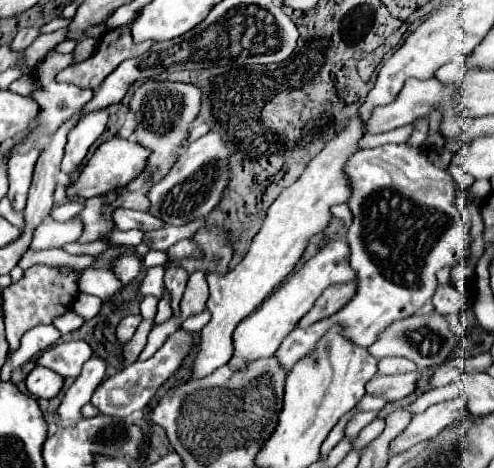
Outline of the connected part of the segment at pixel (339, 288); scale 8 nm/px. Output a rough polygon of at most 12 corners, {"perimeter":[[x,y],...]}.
{"perimeter":[[332,285],[326,289],[310,313],[300,319],[300,327],[308,327],[318,319],[334,315],[358,287]]}

